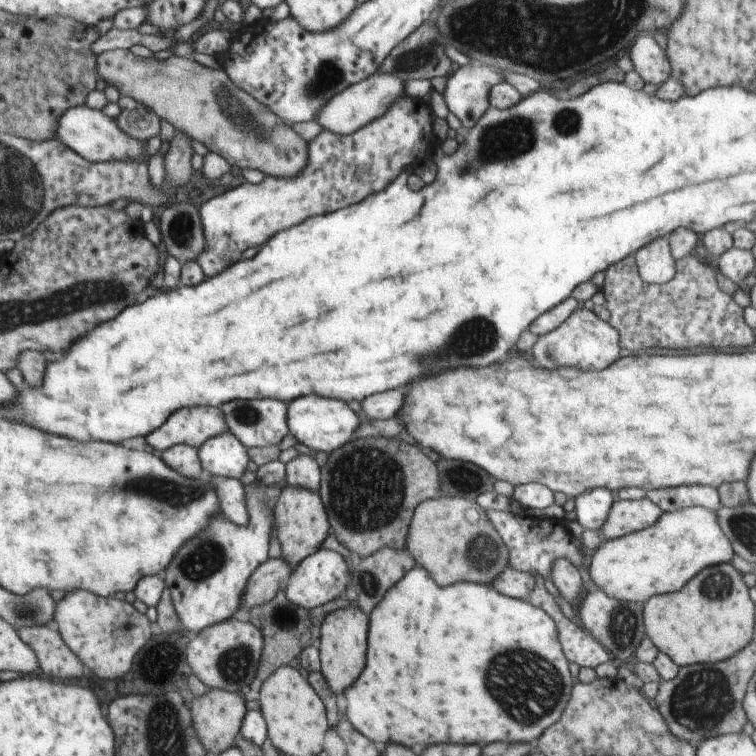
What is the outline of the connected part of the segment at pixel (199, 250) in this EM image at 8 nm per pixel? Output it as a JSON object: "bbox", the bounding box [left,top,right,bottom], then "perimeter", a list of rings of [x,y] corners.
{"bbox":[157,202,206,265],"perimeter":[[[180,202],[164,207],[157,226],[169,256],[180,265],[196,261],[205,251],[206,239],[199,210],[190,202]]]}

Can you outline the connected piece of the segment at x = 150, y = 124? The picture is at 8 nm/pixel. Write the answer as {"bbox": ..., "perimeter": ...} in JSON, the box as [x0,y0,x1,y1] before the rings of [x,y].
{"bbox":[116,94,160,141],"perimeter":[[[126,94],[120,95],[119,106],[122,112],[116,120],[124,132],[143,141],[160,134],[160,118],[152,109]]]}

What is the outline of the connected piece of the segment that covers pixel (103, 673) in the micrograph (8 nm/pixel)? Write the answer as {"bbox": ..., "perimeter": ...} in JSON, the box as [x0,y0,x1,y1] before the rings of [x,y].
{"bbox":[54,590,156,680],"perimeter":[[[75,590],[69,592],[63,600],[57,602],[54,626],[60,631],[61,637],[78,655],[78,658],[102,680],[122,678],[130,666],[133,658],[140,649],[150,640],[156,630],[145,614],[140,613],[132,603],[126,599],[114,597],[99,597],[88,591]]]}

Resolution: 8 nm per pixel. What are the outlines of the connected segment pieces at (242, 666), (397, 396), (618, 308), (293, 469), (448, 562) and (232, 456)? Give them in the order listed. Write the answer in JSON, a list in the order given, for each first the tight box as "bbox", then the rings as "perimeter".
[{"bbox":[187,617,264,693],"perimeter":[[[230,617],[196,633],[187,644],[187,661],[193,676],[198,677],[209,689],[222,689],[231,693],[243,692],[256,676],[260,666],[264,641],[260,629],[250,621]]]},{"bbox":[360,389,406,420],"perimeter":[[[390,389],[373,394],[361,402],[363,413],[360,420],[388,420],[403,407],[406,390]]]},{"bbox":[600,254,754,352],"perimeter":[[[690,254],[676,262],[674,276],[661,285],[650,284],[641,279],[634,256],[626,256],[616,266],[610,266],[604,272],[604,284],[600,288],[605,298],[603,306],[609,312],[608,322],[619,332],[620,346],[624,350],[638,352],[648,348],[682,350],[692,346],[722,350],[722,348],[748,347],[754,344],[753,330],[744,322],[743,307],[718,288],[714,268],[716,264],[712,259],[705,260],[704,263]]]},{"bbox":[285,454,321,492],"perimeter":[[[299,454],[295,460],[285,464],[285,467],[287,470],[285,478],[290,487],[318,492],[321,487],[321,468],[315,459]]]},{"bbox":[405,495,509,586],"perimeter":[[[441,495],[437,499],[417,505],[412,515],[405,548],[415,560],[415,564],[424,567],[438,586],[461,582],[492,586],[501,572],[508,568],[509,550],[486,516],[485,509],[476,504],[476,500],[464,497]]]},{"bbox":[197,433,248,479],"perimeter":[[[232,433],[210,437],[197,448],[204,472],[239,479],[248,466],[247,448]]]}]

